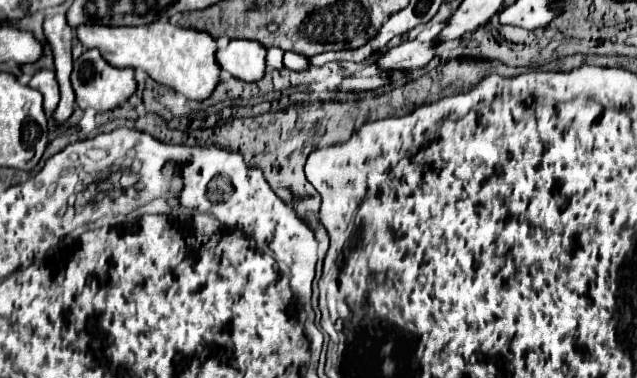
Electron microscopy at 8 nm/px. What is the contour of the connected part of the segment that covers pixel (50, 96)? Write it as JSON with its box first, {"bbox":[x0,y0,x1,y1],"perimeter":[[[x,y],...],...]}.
{"bbox":[30,71,60,115],"perimeter":[[[38,71],[32,81],[30,87],[40,91],[44,97],[44,111],[50,115],[54,113],[54,109],[58,107],[60,101],[60,91],[58,91],[58,81],[54,77],[54,71]]]}

